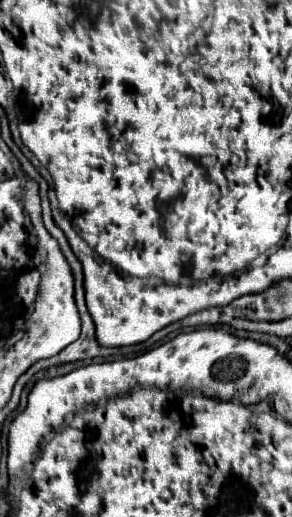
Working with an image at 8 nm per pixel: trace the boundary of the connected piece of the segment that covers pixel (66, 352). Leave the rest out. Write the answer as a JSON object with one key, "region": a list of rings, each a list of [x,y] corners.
{"region":[[[83,291],[83,303],[77,301],[77,307],[79,307],[79,315],[83,321],[81,337],[75,343],[71,343],[71,347],[65,347],[59,355],[55,355],[51,359],[43,359],[43,369],[53,367],[53,365],[61,365],[61,363],[75,363],[75,361],[93,359],[93,357],[103,355],[103,347],[93,337],[93,321],[91,321],[87,307],[85,307],[85,291]]]}

